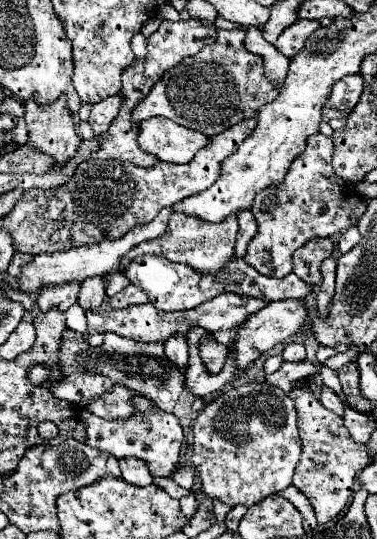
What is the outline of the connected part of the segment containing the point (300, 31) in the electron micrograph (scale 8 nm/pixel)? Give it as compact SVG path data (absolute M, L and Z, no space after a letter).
M298 19L294 25L290 25L288 29L282 31L282 35L278 37L278 41L274 43L276 49L280 53L284 53L286 57L294 57L298 51L302 51L304 41L320 27L318 21L308 21L308 19Z

